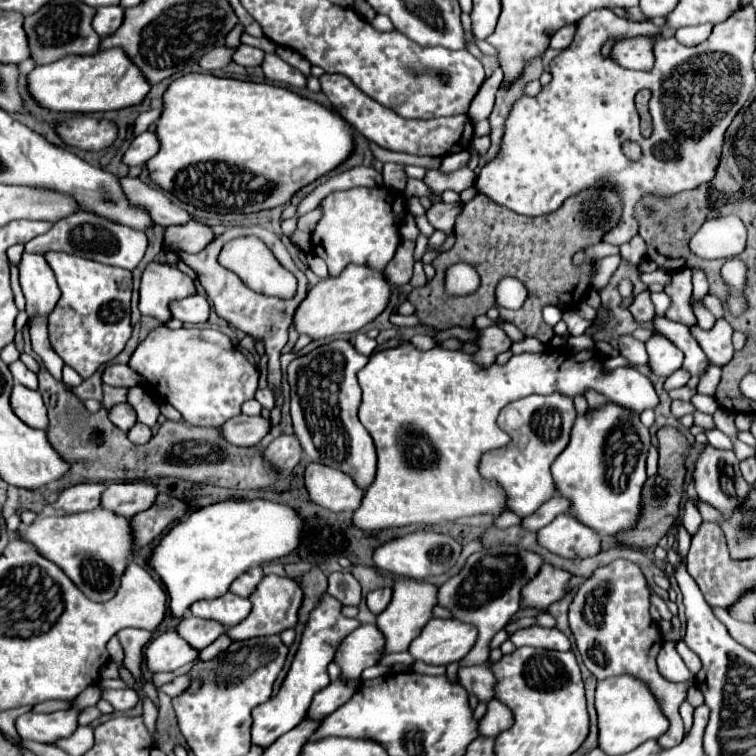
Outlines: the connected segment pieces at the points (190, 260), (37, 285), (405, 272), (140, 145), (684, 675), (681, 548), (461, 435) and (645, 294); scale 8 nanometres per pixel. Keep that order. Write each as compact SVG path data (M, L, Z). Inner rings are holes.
M257 225L227 229L221 237L213 239L203 251L199 251L199 253L195 253L195 255L179 253L179 257L181 257L181 261L183 261L185 265L189 265L189 267L197 273L197 279L199 279L199 283L203 285L203 289L207 291L207 297L209 297L209 301L213 303L217 315L223 317L225 321L229 321L233 327L241 329L243 333L251 335L253 339L263 341L265 351L267 351L267 357L269 357L269 361L267 361L267 383L269 383L269 389L275 393L277 407L283 407L279 355L281 355L283 345L287 343L287 331L289 331L289 325L291 325L291 317L293 317L297 305L299 305L299 303L305 299L305 295L307 295L307 277L305 277L305 273L297 269L297 265L293 263L291 255L287 253L285 245L281 243L281 239L279 239L277 235L273 235L271 231L267 231L267 229L263 229L263 227L257 227ZM241 235L257 235L257 237L261 237L261 239L269 245L269 249L273 249L273 253L275 253L275 257L281 261L281 265L285 265L285 267L297 277L297 281L299 281L299 291L297 291L297 295L295 295L293 299L287 299L287 301L285 301L285 299L265 297L265 295L261 295L261 293L255 293L255 291L249 289L233 271L229 271L229 269L225 269L221 263L217 263L217 255L219 255L219 251L223 249L223 245L225 245L227 241L235 239L235 237L241 237Z
M23 253L21 265L21 289L27 299L27 315L33 317L47 317L57 301L59 301L59 289L53 277L53 271L45 263L43 255L29 255Z
M401 241L393 261L385 267L385 275L391 283L397 283L397 285L405 285L409 283L411 275L413 275L413 247L415 243L413 241Z
M145 131L145 133L137 135L137 137L131 141L131 145L129 145L129 149L125 151L125 155L123 155L121 161L123 161L127 167L139 167L139 165L143 165L145 161L149 161L149 157L153 157L153 155L157 153L157 149L159 149L159 145L157 145L155 133Z
M665 641L663 643L663 649L661 649L659 657L657 657L657 667L659 667L661 675L665 679L671 679L671 681L687 681L687 679L693 679L691 671L683 663L683 659L675 651L675 647L677 647L675 641Z
M682 523L678 525L677 530L677 552L680 556L686 557L691 544L691 536L688 534Z
M405 343L395 349L379 351L371 357L359 371L359 387L363 391L359 421L369 431L377 447L377 477L351 517L353 527L361 531L379 531L403 525L437 525L441 521L453 521L457 517L477 513L491 513L493 517L501 515L505 509L505 495L497 483L489 483L479 475L477 465L485 451L509 443L509 435L503 433L495 421L499 411L515 399L533 393L565 393L575 399L577 395L585 395L585 391L593 389L607 401L635 415L641 415L645 409L655 409L659 403L659 395L651 381L635 367L617 367L607 371L603 367L603 359L595 351L571 351L569 347L561 347L551 353L521 353L513 355L505 365L493 363L489 367L481 367L463 351L447 351L439 345L429 351L419 351L411 343Z
M641 291L635 297L635 301L631 303L629 311L633 313L633 317L637 321L649 321L649 319L653 319L655 317L655 305L651 301L651 293L649 291Z

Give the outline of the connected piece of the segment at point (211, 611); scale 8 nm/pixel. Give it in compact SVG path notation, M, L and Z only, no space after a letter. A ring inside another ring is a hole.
M225 593L217 599L209 599L209 601L197 601L191 607L191 613L195 613L195 617L217 621L225 629L243 621L249 615L249 611L251 611L251 603L233 593Z

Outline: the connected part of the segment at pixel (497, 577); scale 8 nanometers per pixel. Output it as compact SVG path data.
M499 545L473 553L467 559L467 565L459 571L459 575L451 577L445 585L439 587L437 605L449 609L453 619L475 625L479 631L475 645L459 661L459 667L483 665L489 659L489 643L493 635L499 629L503 629L511 615L519 609L519 591L527 581L531 581L537 575L539 567L541 555L513 545Z

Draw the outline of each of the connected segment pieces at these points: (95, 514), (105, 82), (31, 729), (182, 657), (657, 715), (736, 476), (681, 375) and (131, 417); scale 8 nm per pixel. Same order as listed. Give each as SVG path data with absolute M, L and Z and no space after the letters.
M93 509L87 513L75 513L75 515L53 515L53 517L37 517L29 527L21 529L17 533L21 539L25 539L29 545L37 549L37 553L51 563L55 563L65 575L89 597L91 601L109 601L119 585L119 577L125 571L127 557L133 551L131 535L129 535L129 519L117 517L115 513L109 513L107 509Z
M121 49L99 51L93 57L63 57L61 61L35 67L27 75L31 97L55 113L99 113L131 107L149 93L149 83Z
M55 711L49 715L41 713L25 713L17 719L17 731L27 741L37 743L53 743L59 737L69 737L77 729L79 711Z
M165 631L147 643L143 657L151 673L161 673L161 671L175 671L195 661L197 651L187 641L177 637L175 631Z
M621 675L597 681L595 707L599 715L599 749L609 755L623 755L649 739L661 737L669 729L669 719L649 685L637 677Z
M705 443L703 451L699 455L699 461L697 461L695 487L697 487L699 499L721 509L721 513L731 513L733 509L737 509L737 505L741 505L741 501L745 501L745 497L751 489L739 471L739 461L737 461L735 453L725 451L725 449L717 449L709 443Z
M680 368L666 379L664 389L669 391L672 388L682 387L687 384L690 377L690 374L684 368Z
M119 403L119 405L113 405L109 409L109 419L121 429L121 431L129 431L133 427L133 423L137 421L137 415L133 411L133 407L129 403Z

